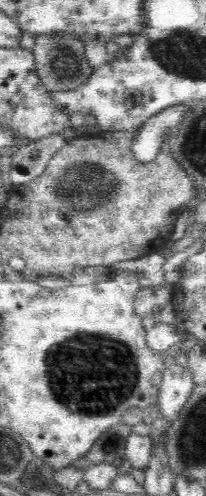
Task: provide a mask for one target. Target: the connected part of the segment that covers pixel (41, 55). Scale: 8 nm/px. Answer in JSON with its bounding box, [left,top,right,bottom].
[33,35,94,91]

